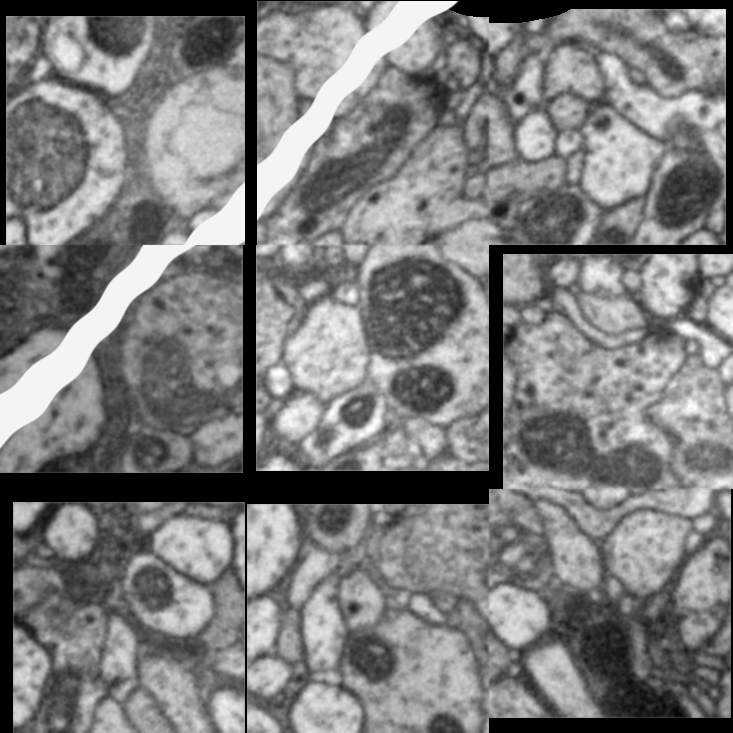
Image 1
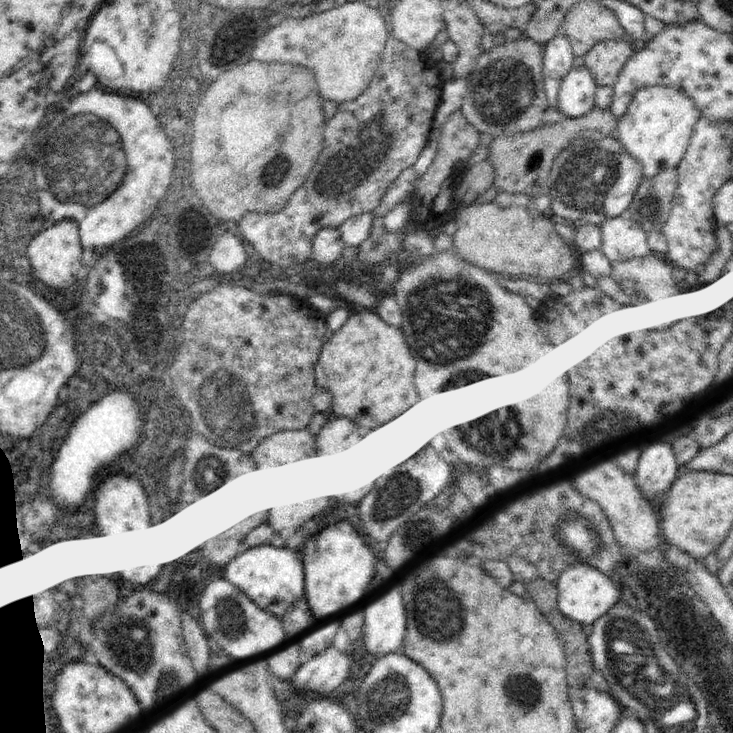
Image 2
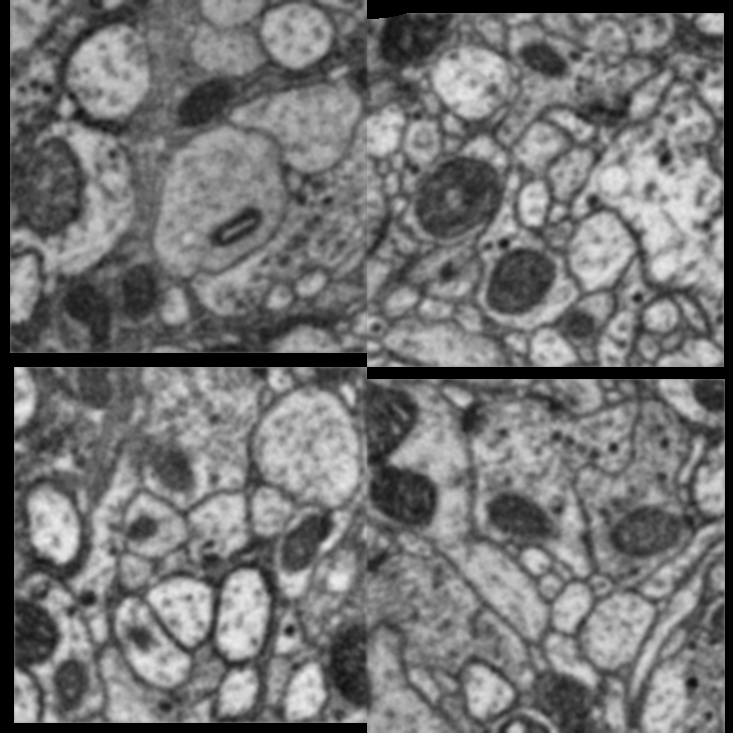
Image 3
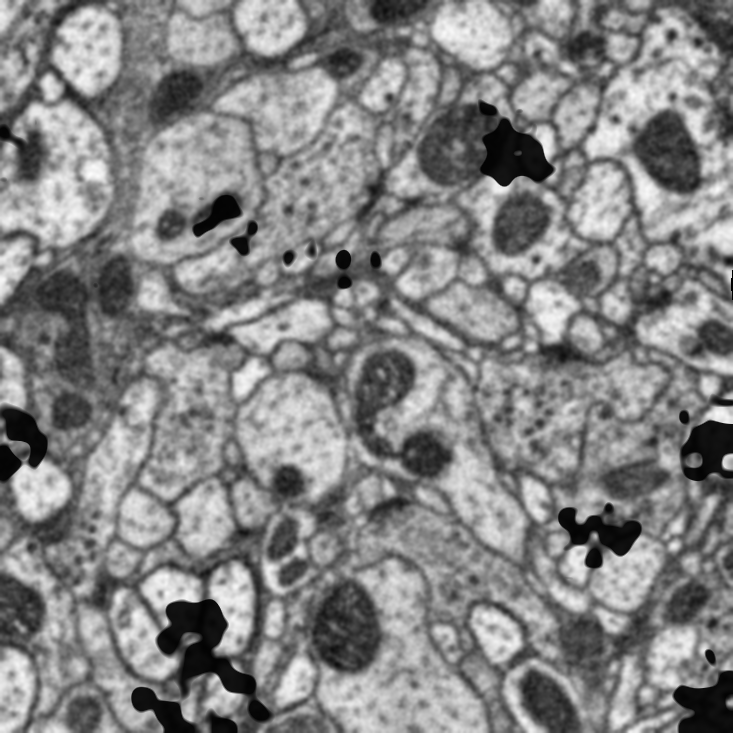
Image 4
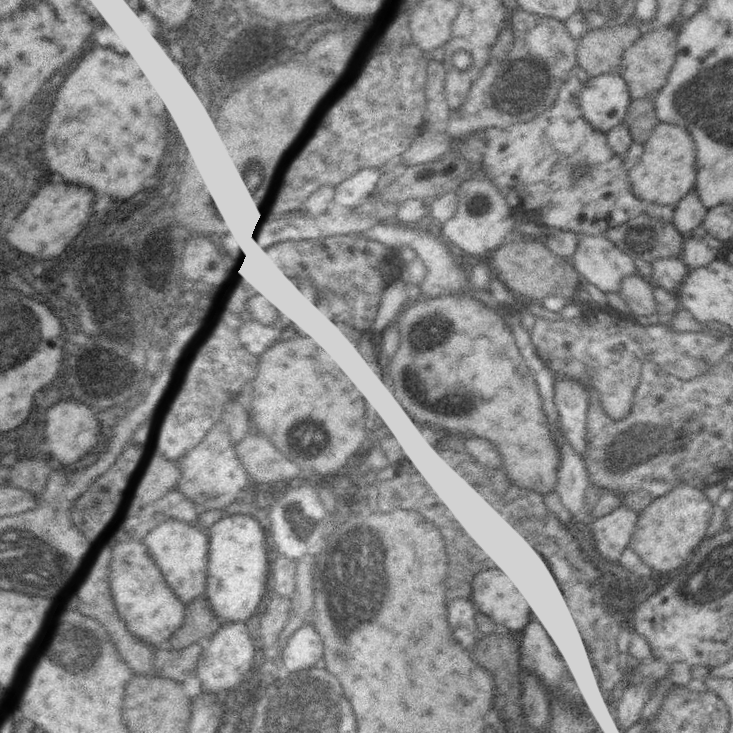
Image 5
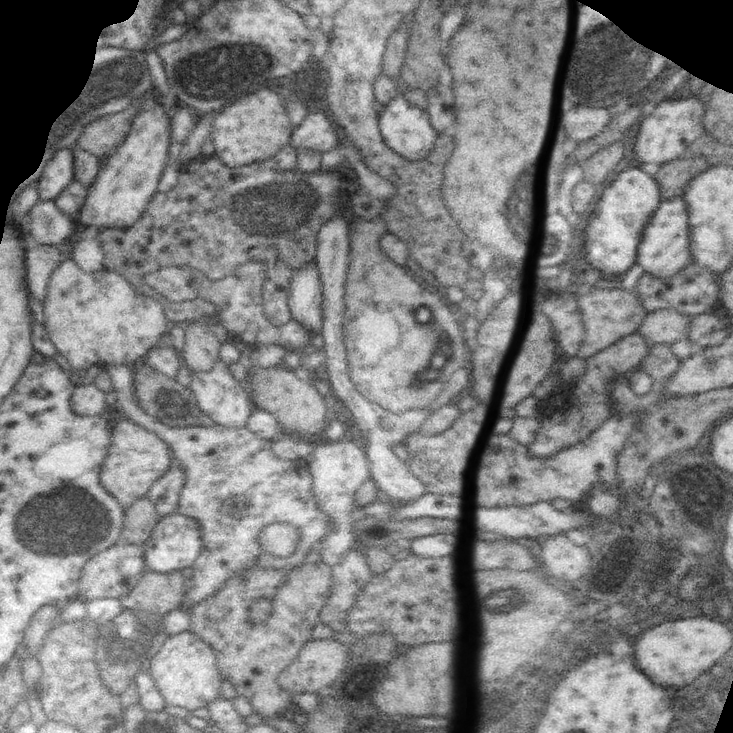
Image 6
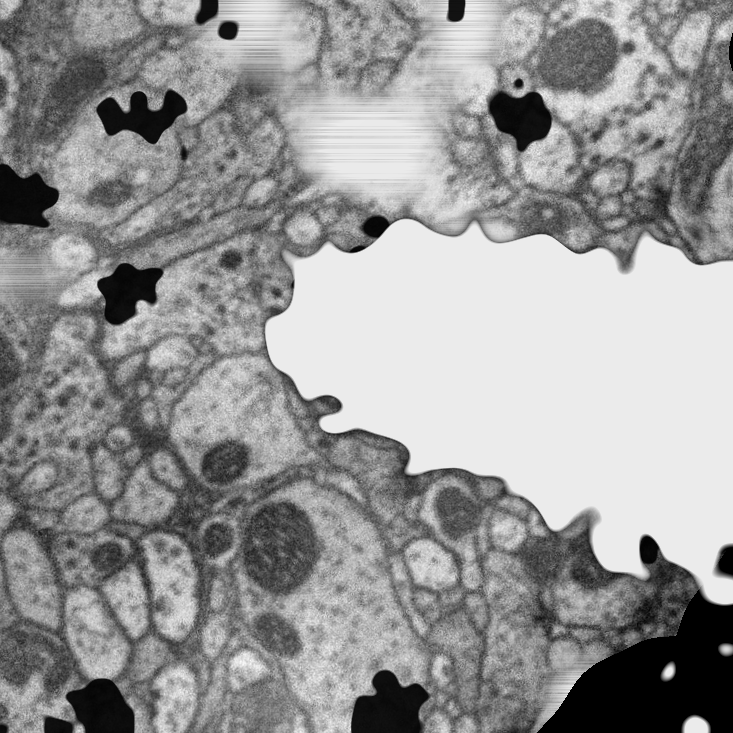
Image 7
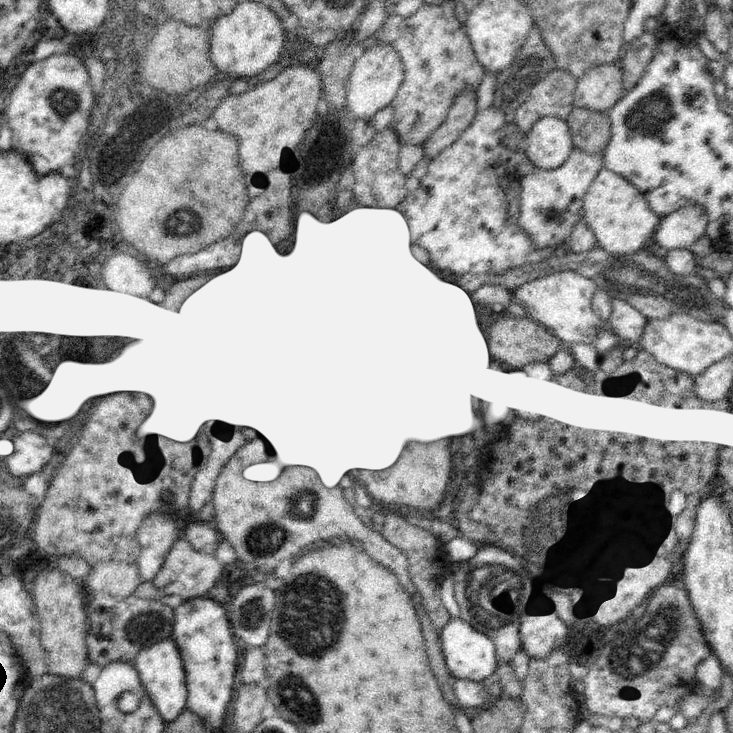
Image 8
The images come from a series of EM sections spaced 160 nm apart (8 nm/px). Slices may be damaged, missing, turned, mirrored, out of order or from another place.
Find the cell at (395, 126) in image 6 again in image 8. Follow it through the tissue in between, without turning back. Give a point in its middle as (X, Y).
(467, 654)

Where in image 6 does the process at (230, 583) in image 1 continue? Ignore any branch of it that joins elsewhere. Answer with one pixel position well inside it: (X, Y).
(673, 175)

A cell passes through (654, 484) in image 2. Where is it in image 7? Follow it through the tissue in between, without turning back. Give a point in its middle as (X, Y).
(509, 532)

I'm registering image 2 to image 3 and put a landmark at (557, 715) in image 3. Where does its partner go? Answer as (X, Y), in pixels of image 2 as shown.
(652, 605)

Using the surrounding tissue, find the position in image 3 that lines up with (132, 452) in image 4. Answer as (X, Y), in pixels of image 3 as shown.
(143, 470)

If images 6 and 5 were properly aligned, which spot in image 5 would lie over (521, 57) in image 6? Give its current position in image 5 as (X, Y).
(409, 704)

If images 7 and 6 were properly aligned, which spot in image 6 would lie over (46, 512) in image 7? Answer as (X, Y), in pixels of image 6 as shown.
(713, 337)

